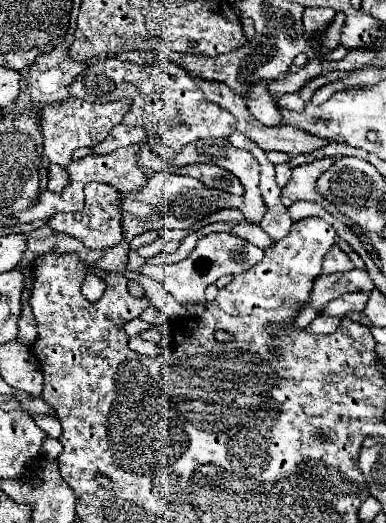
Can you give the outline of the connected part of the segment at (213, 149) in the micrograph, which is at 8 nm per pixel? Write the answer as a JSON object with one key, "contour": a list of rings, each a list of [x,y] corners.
{"contour":[[[196,140],[182,148],[172,160],[172,166],[186,166],[186,164],[216,164],[234,176],[244,184],[248,190],[248,198],[260,196],[258,190],[258,174],[260,174],[260,164],[256,158],[240,148],[234,148],[228,140]]]}

